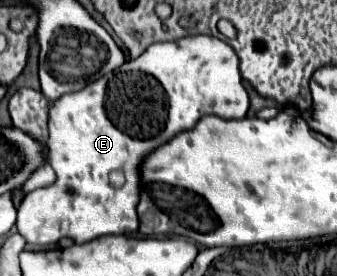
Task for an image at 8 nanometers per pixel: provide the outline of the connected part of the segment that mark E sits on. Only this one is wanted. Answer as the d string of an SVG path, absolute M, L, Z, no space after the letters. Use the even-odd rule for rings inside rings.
M192 35L192 37L184 37L184 39L178 39L178 41L172 41L172 43L154 43L150 45L138 59L132 59L132 61L126 61L122 67L118 67L116 71L108 73L106 77L100 77L98 81L90 83L86 89L80 89L76 93L68 93L64 97L58 97L56 101L52 101L52 107L50 107L50 137L48 137L48 149L50 149L50 165L52 169L56 171L56 183L50 185L50 187L44 187L44 189L36 189L34 193L28 193L24 197L24 201L20 203L18 207L18 221L16 221L16 229L18 233L26 239L28 245L54 245L58 243L62 237L70 237L74 239L76 243L84 243L84 241L92 241L96 237L102 237L102 235L130 235L130 233L136 233L138 231L138 215L136 215L136 205L138 205L138 185L140 185L140 163L142 159L154 151L156 147L160 147L162 143L166 143L168 139L172 139L174 135L186 131L186 129L192 129L198 119L202 115L218 115L222 119L242 119L246 117L246 111L248 111L248 93L242 85L242 77L240 77L240 71L238 71L238 57L234 53L234 49L216 39L216 37L210 37L210 35Z

